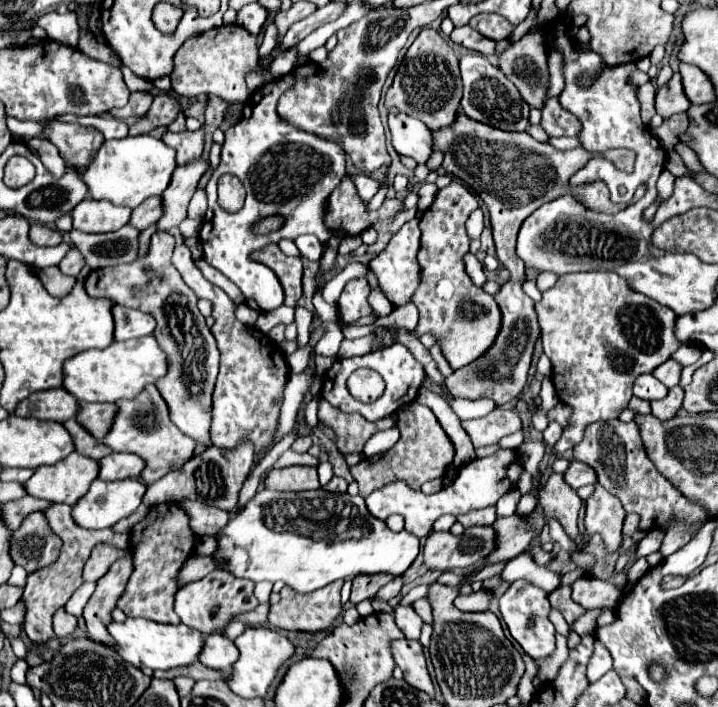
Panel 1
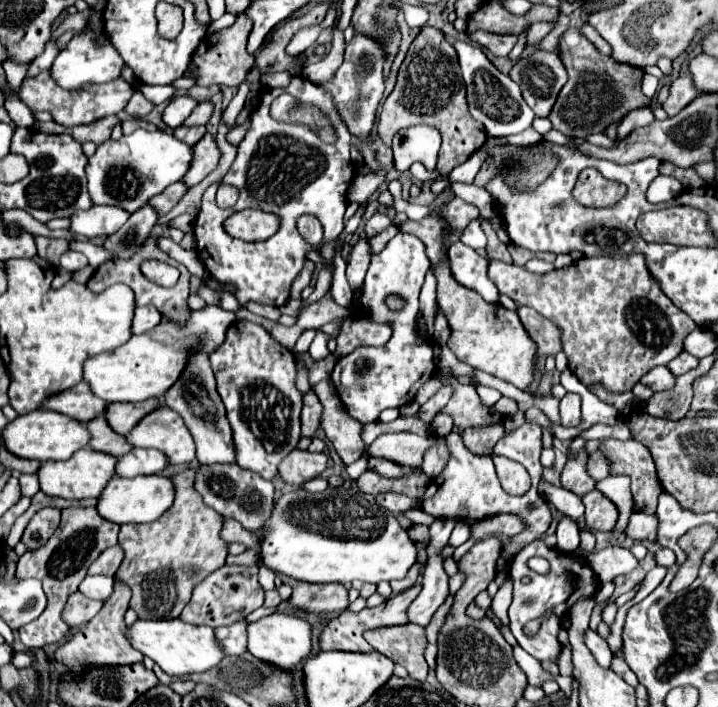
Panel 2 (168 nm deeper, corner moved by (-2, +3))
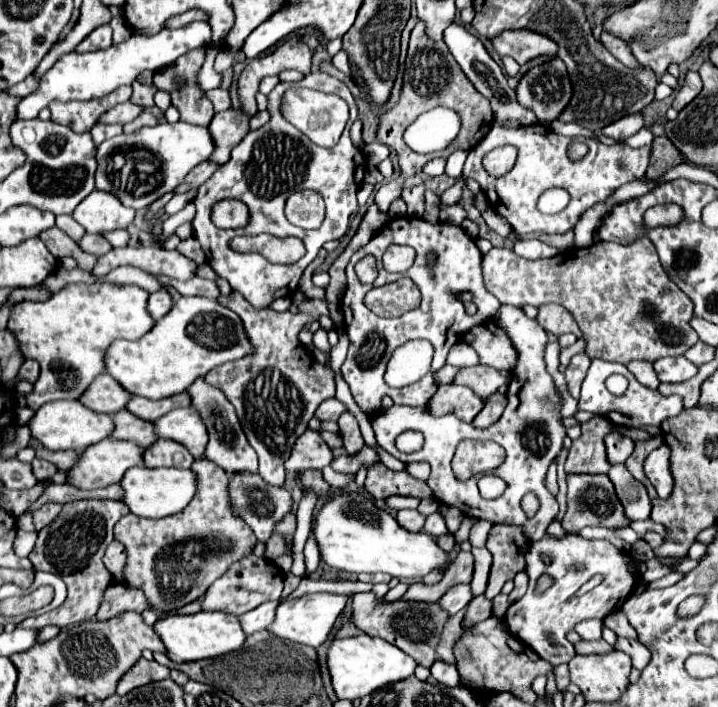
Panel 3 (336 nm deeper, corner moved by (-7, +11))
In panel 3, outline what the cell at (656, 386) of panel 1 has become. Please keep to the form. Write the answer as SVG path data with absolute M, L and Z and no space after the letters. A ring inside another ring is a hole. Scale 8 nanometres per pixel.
M684 356L678 358L660 358L654 362L654 370L660 378L660 382L684 382L696 376L698 366L690 364Z

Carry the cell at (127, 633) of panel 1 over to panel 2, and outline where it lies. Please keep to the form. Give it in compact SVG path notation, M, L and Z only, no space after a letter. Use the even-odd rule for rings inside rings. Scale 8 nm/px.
M181 618L137 620L133 626L127 628L127 638L131 640L135 650L139 650L143 656L149 656L169 676L187 676L193 672L205 672L205 670L211 670L213 666L217 666L223 658L223 652L217 646L213 628L195 626L195 624L183 622Z

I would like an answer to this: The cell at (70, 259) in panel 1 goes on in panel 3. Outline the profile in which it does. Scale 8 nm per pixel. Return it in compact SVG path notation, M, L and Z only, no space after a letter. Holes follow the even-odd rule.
M84 234L84 238L78 242L78 246L88 252L88 254L94 254L94 256L100 256L100 254L108 254L112 250L110 242L104 238L104 236L96 236L96 234Z

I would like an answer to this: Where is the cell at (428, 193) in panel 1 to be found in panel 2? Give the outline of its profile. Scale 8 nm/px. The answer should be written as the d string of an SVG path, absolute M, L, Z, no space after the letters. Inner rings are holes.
M411 126L395 134L393 156L397 170L409 170L413 162L421 162L429 172L435 170L441 136L431 126Z

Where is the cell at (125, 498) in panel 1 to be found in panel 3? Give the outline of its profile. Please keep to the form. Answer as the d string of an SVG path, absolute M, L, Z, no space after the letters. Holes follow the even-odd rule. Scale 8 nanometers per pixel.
M136 466L130 468L122 478L124 488L124 502L128 504L130 512L144 518L164 518L182 512L190 500L194 498L198 484L198 476L192 470L180 470L180 468L146 468Z

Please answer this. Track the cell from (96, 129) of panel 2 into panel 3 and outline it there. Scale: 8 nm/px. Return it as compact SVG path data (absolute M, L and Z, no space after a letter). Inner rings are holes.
M124 102L124 104L118 104L114 106L112 110L108 110L106 114L102 114L100 122L106 122L106 124L128 124L132 122L144 108L142 106L136 106L132 102Z

